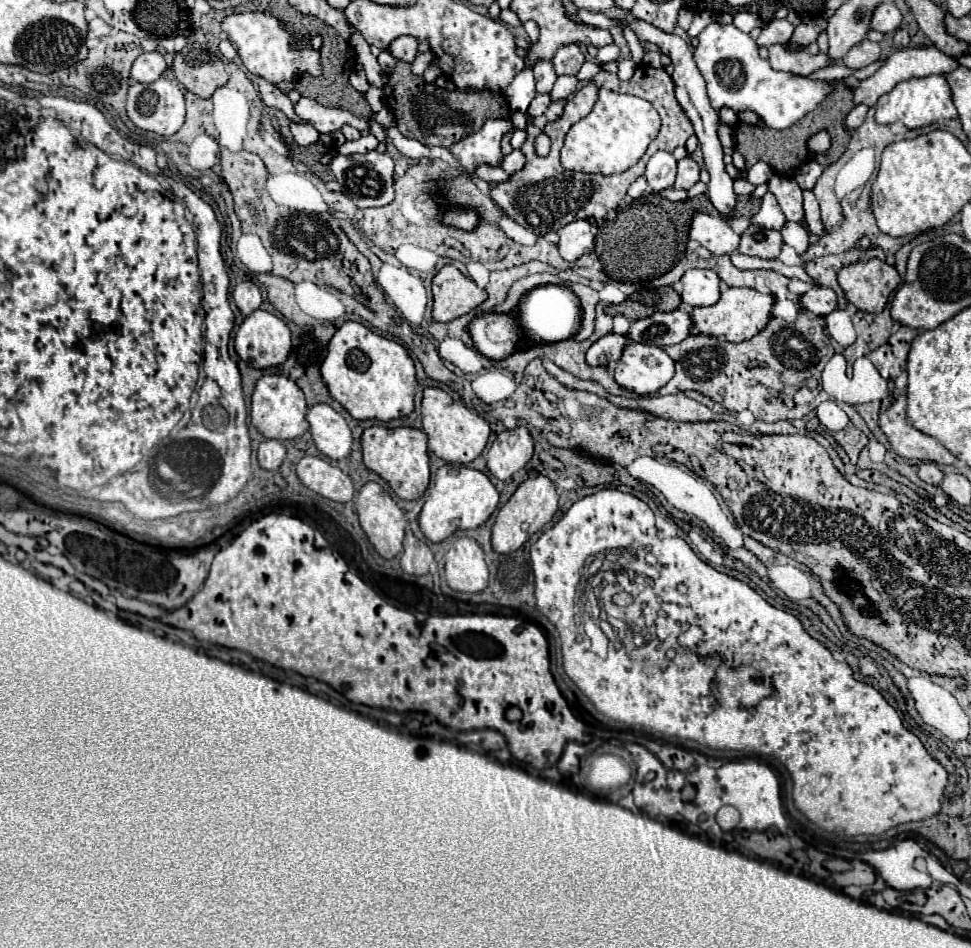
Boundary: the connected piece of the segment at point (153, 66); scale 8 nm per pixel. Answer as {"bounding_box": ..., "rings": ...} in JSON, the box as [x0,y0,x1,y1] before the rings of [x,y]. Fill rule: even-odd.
{"bounding_box":[132,51,166,83],"rings":[[[152,51],[152,53],[142,53],[134,65],[132,65],[132,79],[134,81],[140,81],[140,83],[150,83],[150,81],[156,81],[164,71],[166,71],[166,61],[164,61],[164,55],[158,53],[158,51]]]}

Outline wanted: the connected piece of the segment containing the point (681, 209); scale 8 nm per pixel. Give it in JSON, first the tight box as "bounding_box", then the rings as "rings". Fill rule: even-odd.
{"bounding_box":[596,193,718,283],"rings":[[[706,193],[698,195],[694,199],[678,201],[678,203],[662,201],[662,203],[630,203],[630,205],[626,205],[622,211],[618,211],[618,215],[612,221],[606,221],[596,233],[596,253],[598,253],[598,259],[602,263],[602,269],[606,271],[606,275],[610,279],[630,281],[630,283],[650,281],[650,279],[664,275],[666,271],[670,271],[672,265],[676,265],[684,257],[690,221],[692,221],[694,213],[714,213],[714,215],[718,215],[718,211],[714,209],[714,205],[710,203]]]}

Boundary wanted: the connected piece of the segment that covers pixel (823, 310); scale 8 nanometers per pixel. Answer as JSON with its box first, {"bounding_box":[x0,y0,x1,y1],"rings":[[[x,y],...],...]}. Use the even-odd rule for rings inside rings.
{"bounding_box":[800,285,838,315],"rings":[[[814,285],[808,293],[802,295],[800,299],[802,307],[806,311],[812,311],[816,315],[828,315],[832,313],[834,309],[838,309],[838,299],[836,299],[836,293],[828,287],[820,287],[820,285]]]}

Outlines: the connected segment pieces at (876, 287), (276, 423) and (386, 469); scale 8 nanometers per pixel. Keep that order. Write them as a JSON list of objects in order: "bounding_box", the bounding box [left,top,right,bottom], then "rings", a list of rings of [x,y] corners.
[{"bounding_box":[838,259,900,313],"rings":[[[880,259],[854,263],[842,267],[838,273],[838,283],[844,289],[846,299],[866,313],[882,313],[890,293],[900,281],[896,267]]]},{"bounding_box":[250,375,310,439],"rings":[[[264,375],[258,379],[256,389],[252,393],[252,407],[250,407],[250,419],[252,425],[266,437],[266,439],[296,439],[302,437],[310,425],[306,421],[306,399],[300,387],[288,379],[286,375]]]},{"bounding_box":[362,427,430,499],"rings":[[[368,427],[362,433],[362,453],[364,453],[364,465],[378,473],[388,485],[394,489],[394,493],[400,499],[420,499],[428,487],[430,481],[430,469],[428,469],[428,447],[426,447],[426,435],[412,427]]]}]

